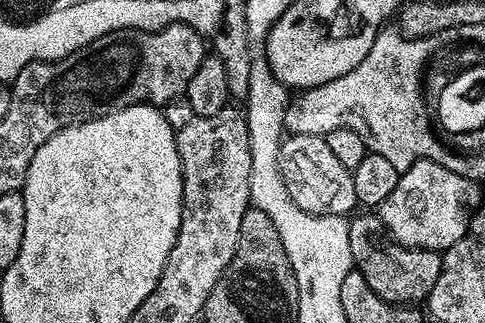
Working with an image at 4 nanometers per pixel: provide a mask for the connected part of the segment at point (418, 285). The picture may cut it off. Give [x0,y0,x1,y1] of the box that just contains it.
[349,210,442,306]

